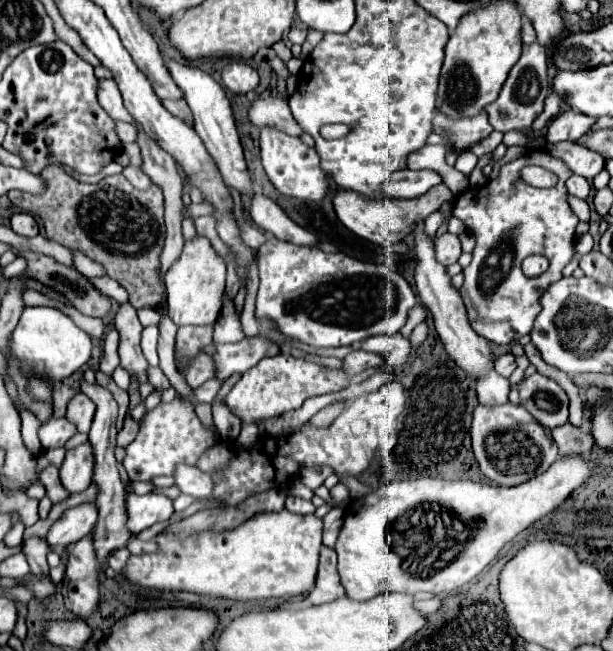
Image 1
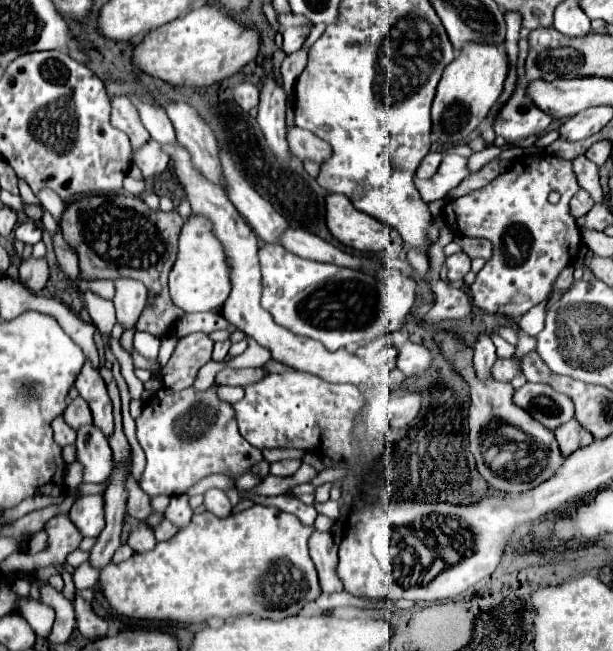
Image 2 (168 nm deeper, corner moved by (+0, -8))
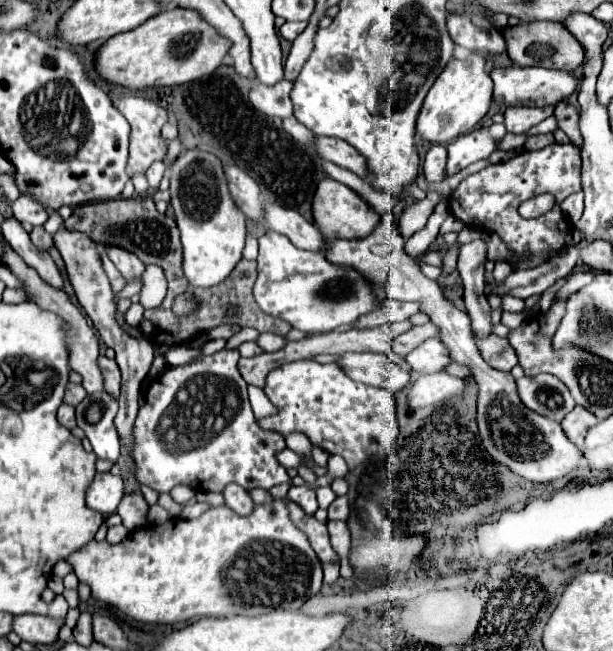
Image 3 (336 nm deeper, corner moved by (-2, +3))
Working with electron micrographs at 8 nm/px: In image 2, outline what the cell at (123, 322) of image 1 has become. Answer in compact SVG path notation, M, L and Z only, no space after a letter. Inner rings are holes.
M114 279L114 285L116 295L112 301L116 305L116 319L124 329L130 329L136 325L140 311L146 307L148 289L138 279Z

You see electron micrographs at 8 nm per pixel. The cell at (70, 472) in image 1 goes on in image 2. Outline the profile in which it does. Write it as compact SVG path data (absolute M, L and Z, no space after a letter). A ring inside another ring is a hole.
M84 425L76 433L78 461L84 465L84 481L86 483L106 481L114 469L114 457L106 435L96 425Z

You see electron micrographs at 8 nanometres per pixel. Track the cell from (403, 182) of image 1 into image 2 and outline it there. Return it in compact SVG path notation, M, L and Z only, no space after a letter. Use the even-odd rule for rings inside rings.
M444 155L438 173L432 179L418 179L416 189L420 191L422 199L426 203L444 199L451 189L454 189L458 183L462 183L470 175L468 169L468 159L460 155Z

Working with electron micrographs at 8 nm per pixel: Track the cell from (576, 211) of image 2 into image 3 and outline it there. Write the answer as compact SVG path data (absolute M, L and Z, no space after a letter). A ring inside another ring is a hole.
M576 192L576 194L572 194L570 198L566 198L566 200L560 204L560 208L562 208L562 212L568 216L568 220L570 220L572 224L576 224L576 222L580 220L580 216L582 216L582 204L584 204L584 196L582 196L582 192Z

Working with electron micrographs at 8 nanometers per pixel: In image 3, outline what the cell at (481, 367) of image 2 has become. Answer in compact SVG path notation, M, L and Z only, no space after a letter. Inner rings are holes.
M472 240L460 246L458 272L464 282L466 312L472 318L472 330L478 338L488 338L492 334L490 324L492 308L484 294L484 262L486 262L486 244L482 240Z

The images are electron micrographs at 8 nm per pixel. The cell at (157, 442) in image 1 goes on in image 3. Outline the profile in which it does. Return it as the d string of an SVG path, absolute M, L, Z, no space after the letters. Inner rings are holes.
M224 348L198 362L168 368L150 382L146 390L146 404L138 410L138 418L134 422L134 476L140 484L146 484L156 492L170 492L178 484L204 492L222 492L222 488L230 482L240 484L246 490L268 490L276 484L292 484L284 466L276 462L280 448L272 450L272 446L284 446L284 438L276 432L262 432L262 428L258 428L246 394L248 384L236 368L238 358L240 354L236 350Z

